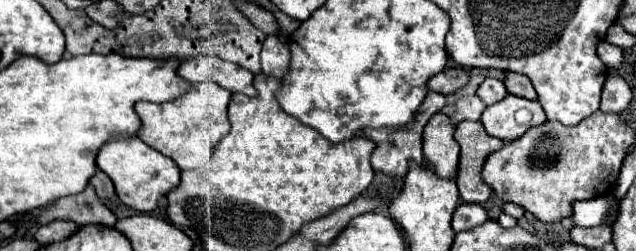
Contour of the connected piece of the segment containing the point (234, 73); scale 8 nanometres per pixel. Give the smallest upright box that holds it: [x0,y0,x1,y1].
[178,56,256,96]

